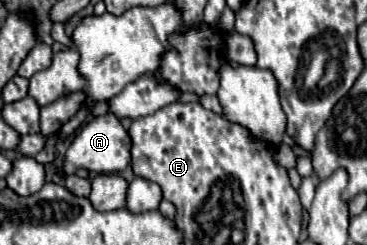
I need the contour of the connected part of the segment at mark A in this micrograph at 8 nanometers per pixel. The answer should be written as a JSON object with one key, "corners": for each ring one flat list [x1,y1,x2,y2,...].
{"corners":[[107,112,103,116,91,118,83,124,83,128,79,130,79,134,75,136,75,140,71,142,67,154,65,154,65,164,63,170,67,174,73,174,77,168,87,168,91,172,121,172,129,166,131,162,131,136,129,132,121,126,121,120,113,114]]}

